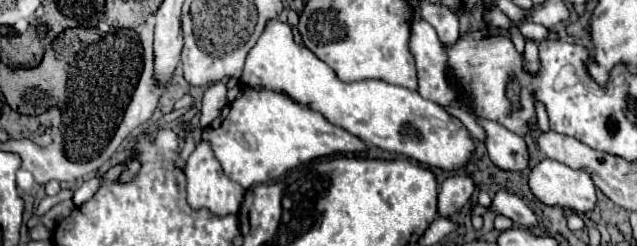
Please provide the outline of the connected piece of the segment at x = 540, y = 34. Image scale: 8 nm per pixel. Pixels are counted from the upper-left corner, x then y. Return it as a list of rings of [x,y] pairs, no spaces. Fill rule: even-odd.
[[[529,22],[529,24],[525,24],[525,26],[519,26],[519,30],[523,32],[525,38],[537,40],[537,42],[545,40],[545,38],[551,34],[549,28],[545,28],[545,26],[541,26],[541,24],[533,24],[533,22]]]

